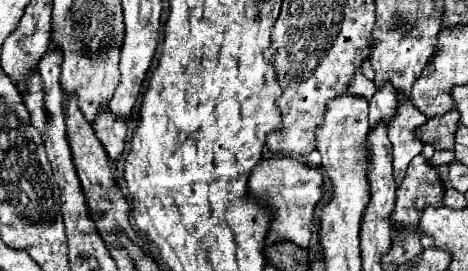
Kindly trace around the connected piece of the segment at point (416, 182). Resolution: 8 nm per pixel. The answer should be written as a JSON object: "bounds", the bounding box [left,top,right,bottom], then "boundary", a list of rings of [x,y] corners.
{"bounds":[391,155,443,225],"boundary":[[[417,155],[401,185],[397,187],[397,201],[391,213],[391,221],[395,225],[417,225],[419,213],[427,205],[441,205],[443,199],[443,183],[437,171],[425,161],[423,155]]]}

